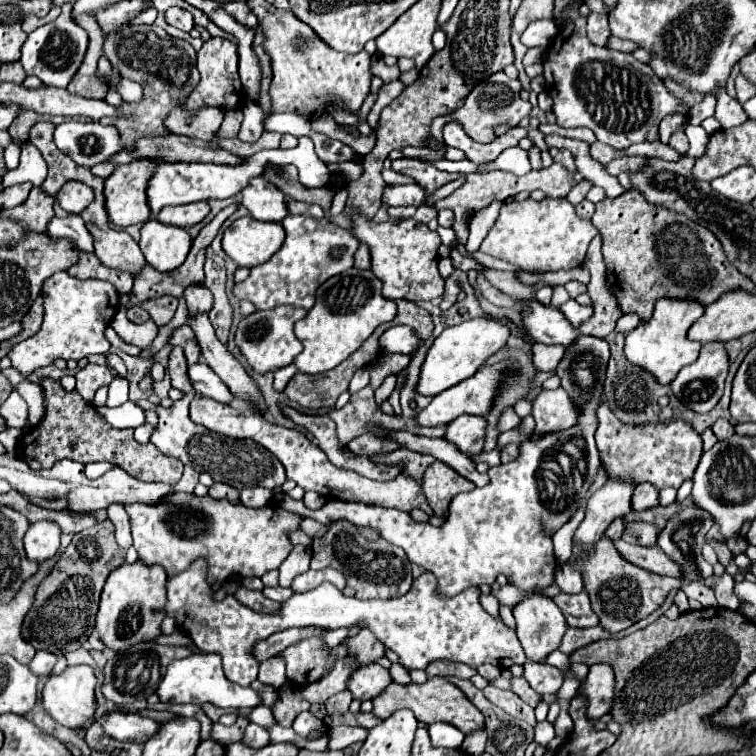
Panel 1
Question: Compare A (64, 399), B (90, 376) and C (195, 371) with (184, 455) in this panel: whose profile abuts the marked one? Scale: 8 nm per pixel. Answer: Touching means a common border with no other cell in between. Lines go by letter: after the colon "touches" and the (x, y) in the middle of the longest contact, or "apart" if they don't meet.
A: touches (166, 454)
B: apart
C: touches (190, 381)

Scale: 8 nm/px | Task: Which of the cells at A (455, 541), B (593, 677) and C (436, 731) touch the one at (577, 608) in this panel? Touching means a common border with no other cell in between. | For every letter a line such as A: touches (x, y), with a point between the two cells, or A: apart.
A: touches (560, 611)
B: apart
C: apart

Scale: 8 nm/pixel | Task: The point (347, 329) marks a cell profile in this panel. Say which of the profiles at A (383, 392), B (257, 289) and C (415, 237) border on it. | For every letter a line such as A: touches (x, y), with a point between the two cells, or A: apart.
A: apart
B: touches (324, 282)
C: touches (381, 286)

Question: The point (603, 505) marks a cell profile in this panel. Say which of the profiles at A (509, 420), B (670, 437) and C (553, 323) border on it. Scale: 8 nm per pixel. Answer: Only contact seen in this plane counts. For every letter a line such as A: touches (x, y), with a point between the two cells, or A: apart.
A: apart
B: touches (622, 479)
C: apart

